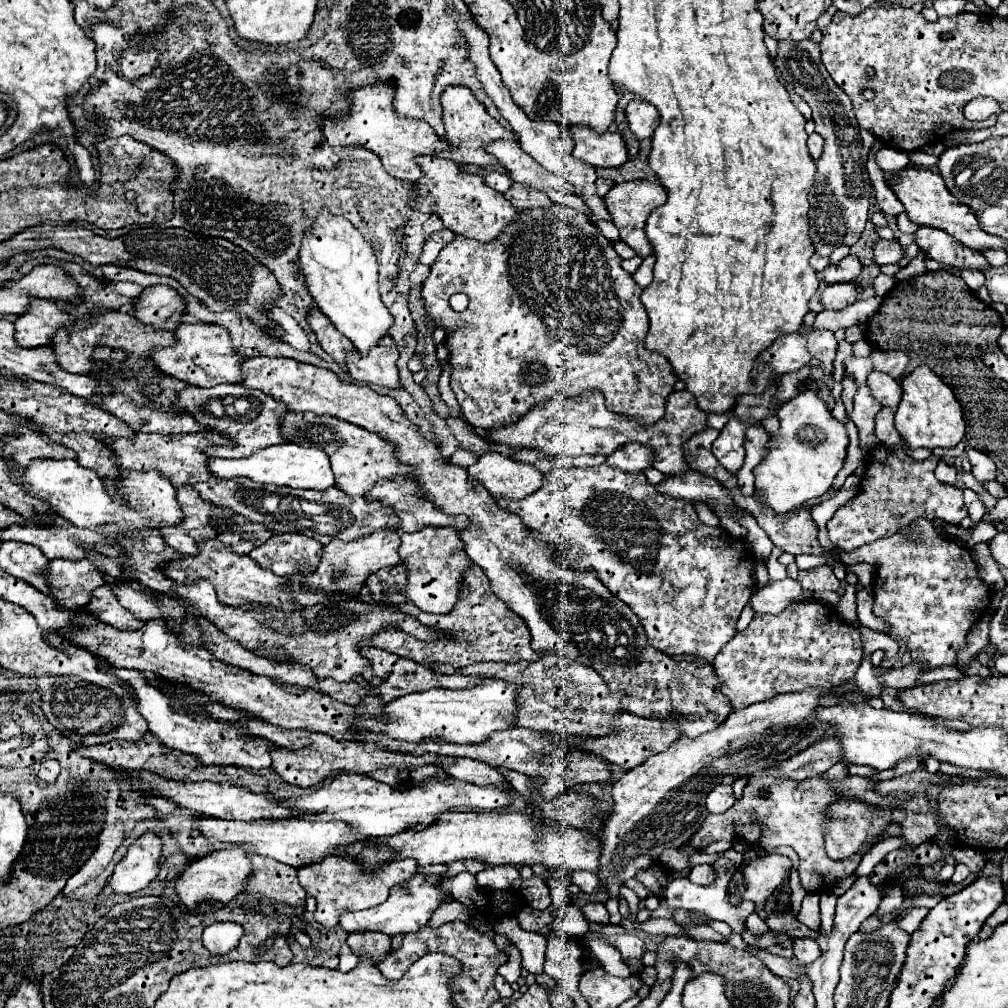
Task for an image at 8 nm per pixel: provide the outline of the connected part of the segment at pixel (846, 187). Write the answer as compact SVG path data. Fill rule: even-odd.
M780 42L780 52L774 66L808 102L816 122L816 132L826 140L824 154L816 162L816 186L810 196L810 238L820 256L830 256L838 246L856 244L866 226L872 196L872 182L866 172L866 160L874 136L858 126L852 102L826 72L824 64L820 62L820 48L816 42Z

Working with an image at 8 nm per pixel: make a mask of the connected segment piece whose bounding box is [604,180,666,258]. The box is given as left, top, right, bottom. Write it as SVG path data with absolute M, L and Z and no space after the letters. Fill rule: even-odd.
M634 180L634 182L622 182L610 188L610 192L604 196L604 204L606 210L612 214L612 222L614 226L620 230L620 240L626 242L640 258L648 258L652 256L652 246L644 234L644 226L646 226L646 218L650 216L650 212L664 204L664 188L658 182L650 182L650 180Z

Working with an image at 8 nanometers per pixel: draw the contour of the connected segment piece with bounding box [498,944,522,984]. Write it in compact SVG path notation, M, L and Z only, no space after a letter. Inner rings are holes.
M510 944L510 948L508 948L508 962L498 968L498 974L502 974L508 984L514 984L518 980L518 976L520 976L520 960L522 960L520 950L514 944Z

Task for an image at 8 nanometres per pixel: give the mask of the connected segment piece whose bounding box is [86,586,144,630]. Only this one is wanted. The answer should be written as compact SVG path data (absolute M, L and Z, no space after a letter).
M100 586L96 590L86 610L100 622L120 630L132 630L132 628L144 626L144 622L140 622L138 618L132 618L132 614L128 614L128 610L124 610L120 602L116 602L116 596L112 594L112 590L108 590L108 586Z

